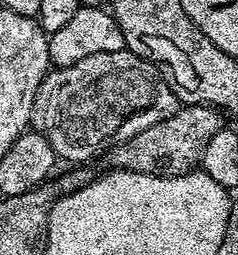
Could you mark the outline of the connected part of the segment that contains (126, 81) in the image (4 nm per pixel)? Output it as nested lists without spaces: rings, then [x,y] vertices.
[[[128,49],[115,53],[95,53],[91,57],[83,57],[83,61],[70,67],[50,70],[35,93],[31,127],[47,137],[58,160],[70,159],[70,164],[85,165],[90,162],[92,155],[100,156],[114,143],[127,141],[135,137],[135,133],[143,133],[143,129],[148,129],[150,125],[167,121],[167,117],[175,114],[178,106],[177,92],[163,78],[158,64],[140,59]]]

